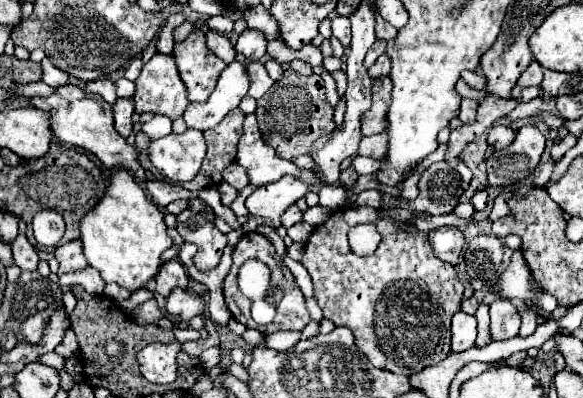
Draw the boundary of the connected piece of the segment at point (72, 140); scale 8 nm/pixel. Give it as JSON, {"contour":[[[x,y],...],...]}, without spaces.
{"contour":[[[62,86],[58,88],[56,94],[48,98],[34,96],[32,104],[36,108],[42,108],[50,112],[52,116],[52,132],[66,144],[80,146],[88,152],[92,152],[106,168],[116,170],[124,168],[130,170],[130,174],[136,180],[144,180],[144,168],[138,162],[138,150],[128,144],[128,140],[114,130],[114,114],[112,114],[112,104],[102,100],[100,96],[84,96],[84,92],[78,86]]]}

